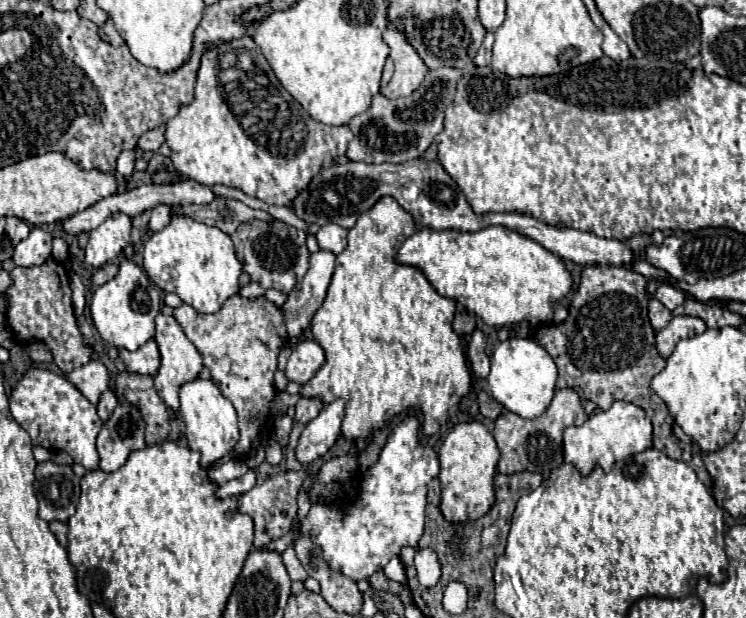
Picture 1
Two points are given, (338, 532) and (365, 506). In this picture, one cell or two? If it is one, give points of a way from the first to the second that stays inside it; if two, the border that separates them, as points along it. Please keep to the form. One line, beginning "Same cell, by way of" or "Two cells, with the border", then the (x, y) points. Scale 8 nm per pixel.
Same cell, by way of (340, 532)

